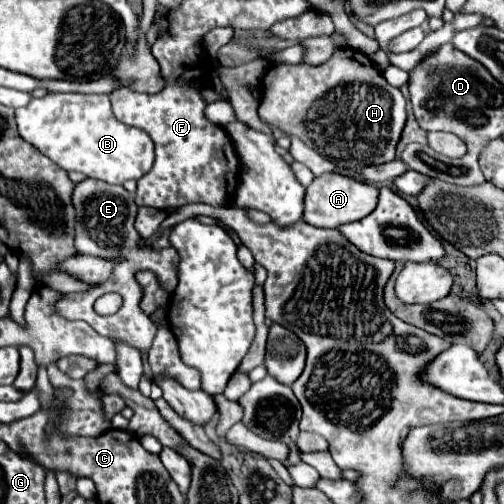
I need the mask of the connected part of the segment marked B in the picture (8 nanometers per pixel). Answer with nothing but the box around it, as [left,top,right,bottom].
[16,93,154,185]

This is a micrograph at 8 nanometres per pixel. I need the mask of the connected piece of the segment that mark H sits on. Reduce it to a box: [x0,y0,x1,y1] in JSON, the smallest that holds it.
[258,47,406,171]

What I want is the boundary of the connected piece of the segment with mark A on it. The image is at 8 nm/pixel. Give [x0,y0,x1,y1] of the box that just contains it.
[304,173,378,227]

